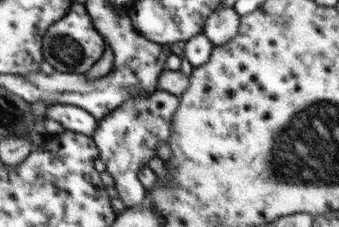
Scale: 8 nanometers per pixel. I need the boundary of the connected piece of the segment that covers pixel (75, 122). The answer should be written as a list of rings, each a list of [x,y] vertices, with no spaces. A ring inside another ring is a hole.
[[[53,103],[45,118],[61,123],[66,131],[82,133],[90,138],[98,126],[98,119],[95,119],[91,112],[73,104]]]

